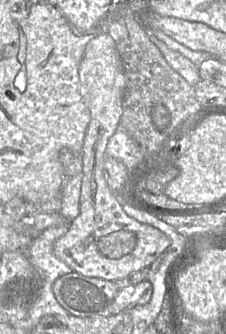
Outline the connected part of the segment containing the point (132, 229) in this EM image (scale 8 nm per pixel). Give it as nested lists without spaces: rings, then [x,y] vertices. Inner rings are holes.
[[[99,32],[87,43],[79,66],[79,90],[91,115],[82,149],[80,211],[67,232],[54,243],[53,251],[72,271],[109,281],[149,267],[170,245],[163,232],[125,214],[123,198],[110,190],[104,177],[106,148],[119,127],[125,86],[123,63],[115,42],[107,32]]]

